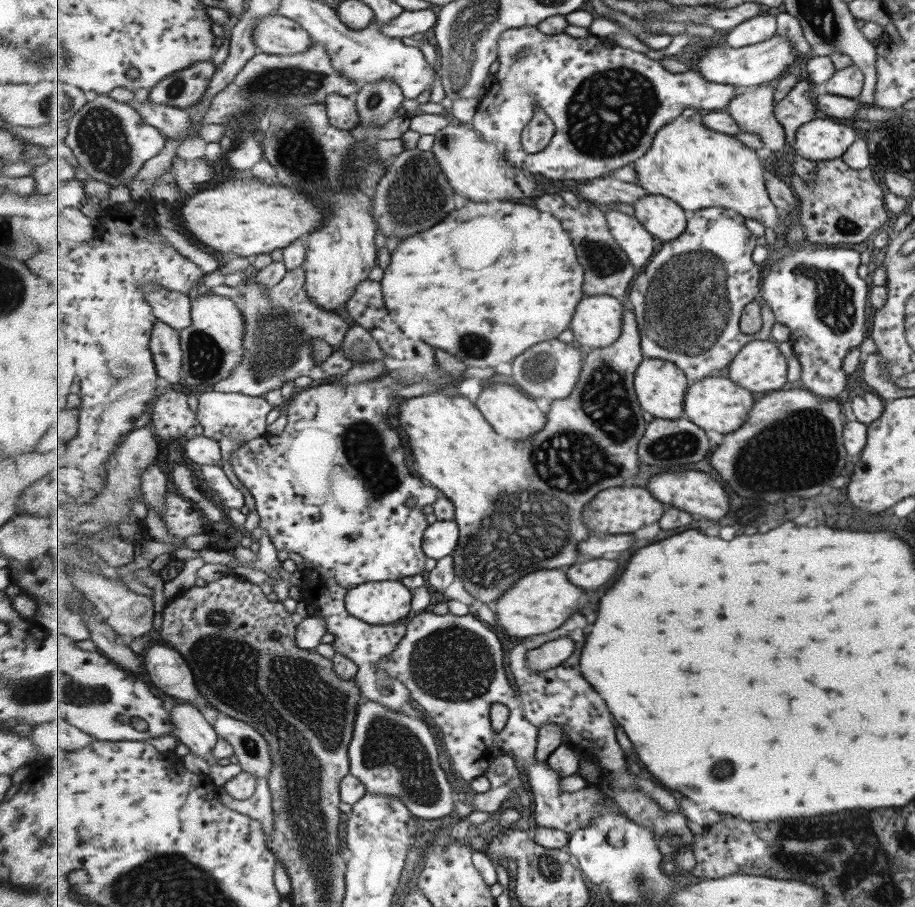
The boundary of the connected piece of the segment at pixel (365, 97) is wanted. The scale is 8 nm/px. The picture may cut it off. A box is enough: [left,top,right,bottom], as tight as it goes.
[354,78,405,128]

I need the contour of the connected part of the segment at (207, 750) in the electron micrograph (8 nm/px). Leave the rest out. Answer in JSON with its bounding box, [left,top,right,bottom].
[170,699,219,766]

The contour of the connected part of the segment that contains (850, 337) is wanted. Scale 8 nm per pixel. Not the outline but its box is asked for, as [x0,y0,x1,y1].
[741,242,869,397]

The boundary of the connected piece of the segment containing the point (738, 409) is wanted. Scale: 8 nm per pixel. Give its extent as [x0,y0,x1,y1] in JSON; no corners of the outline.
[686,376,755,435]

